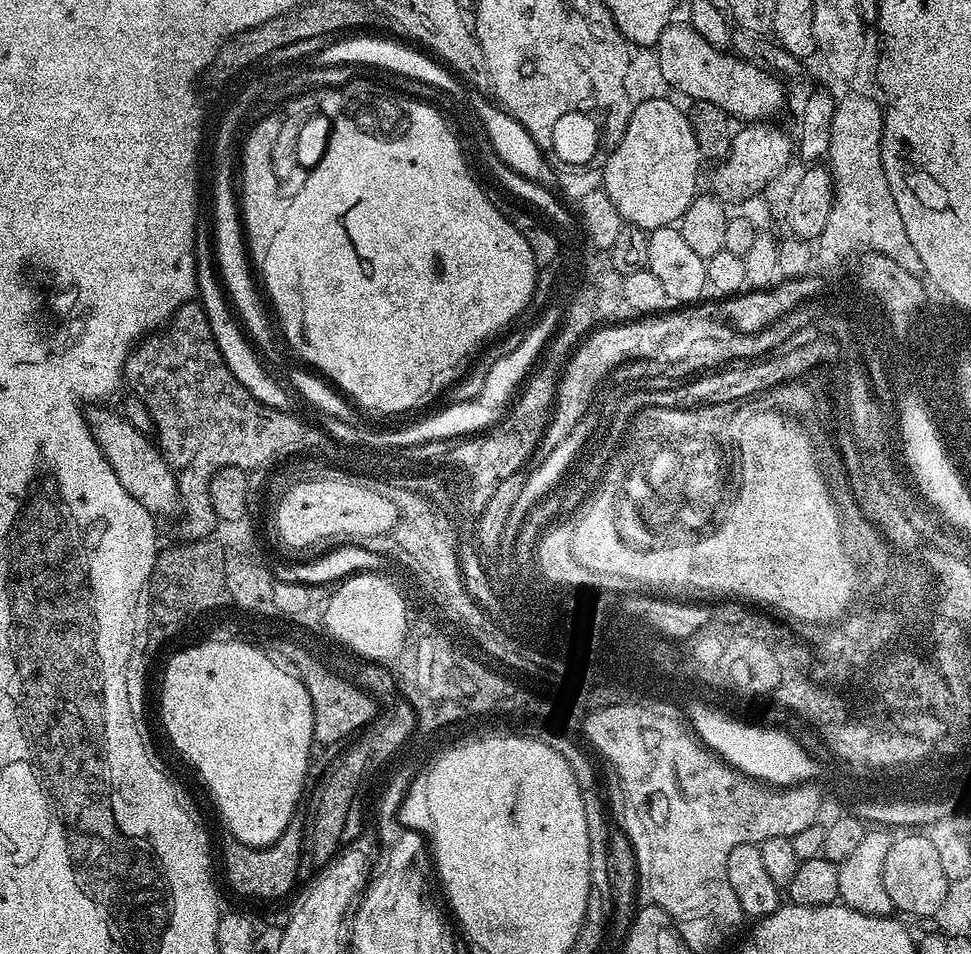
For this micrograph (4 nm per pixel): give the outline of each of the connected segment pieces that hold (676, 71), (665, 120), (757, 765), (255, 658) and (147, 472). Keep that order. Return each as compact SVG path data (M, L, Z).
M673 22L668 25L668 29L666 29L662 33L659 42L654 46L654 57L660 63L662 78L664 79L669 89L673 90L673 88L677 88L677 90L680 91L682 95L689 96L689 101L692 102L705 100L706 102L710 102L711 104L718 105L720 109L728 113L729 117L731 117L733 121L739 122L739 120L744 120L740 122L768 122L771 121L768 120L771 118L771 116L778 115L779 112L782 111L784 108L784 88L782 85L780 85L780 82L782 82L782 80L779 75L773 74L771 71L769 71L768 68L763 67L759 64L740 59L740 57L733 54L731 51L715 48L713 45L710 44L710 42L706 40L706 38L701 36L687 23L683 22L683 24L679 24L679 22Z
M663 95L650 97L631 109L628 125L618 146L602 164L606 194L610 194L610 202L614 202L621 221L645 230L675 225L698 194L696 183L700 180L702 157L694 130L688 121L687 111L683 107L680 109L674 101L664 99Z
M680 706L700 742L752 779L773 787L792 787L795 784L820 781L822 768L817 760L796 739L780 729L738 720L733 717L729 706Z
M212 644L212 648L196 648L196 652L184 652L184 656L176 656L168 669L170 687L166 689L168 695L165 699L165 715L170 721L172 731L169 732L168 740L173 744L190 763L196 767L198 775L204 779L204 784L209 788L210 798L220 803L224 808L222 819L223 827L229 825L235 828L236 835L240 839L246 839L251 848L266 848L273 844L286 830L286 826L297 815L296 803L300 800L300 791L304 788L304 779L308 776L308 755L314 749L312 739L312 703L306 686L299 676L292 672L285 675L284 672L276 672L268 660L264 660L260 653L253 651L252 647L239 647L227 644Z
M92 406L87 409L88 428L98 442L106 462L110 462L114 474L118 474L126 494L130 494L130 498L138 498L138 502L142 502L142 506L146 506L146 510L157 518L168 516L172 511L175 513L180 507L180 487L159 447L149 437L148 441L130 421L123 420L118 413L104 407L108 406Z

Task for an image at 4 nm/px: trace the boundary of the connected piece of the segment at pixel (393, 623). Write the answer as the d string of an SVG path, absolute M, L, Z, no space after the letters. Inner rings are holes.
M362 571L353 576L339 581L331 589L332 604L328 609L329 623L326 627L327 634L333 636L340 644L345 644L352 652L357 652L365 661L370 662L374 656L387 656L390 650L397 650L400 640L403 640L404 609L401 603L404 592L396 589L379 571Z

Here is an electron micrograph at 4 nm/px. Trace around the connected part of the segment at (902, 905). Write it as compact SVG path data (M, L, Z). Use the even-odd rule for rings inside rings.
M900 836L893 839L887 851L886 862L883 863L882 885L897 913L908 916L935 917L942 902L946 901L950 882L942 870L942 862L938 859L938 846L935 839L928 836Z

